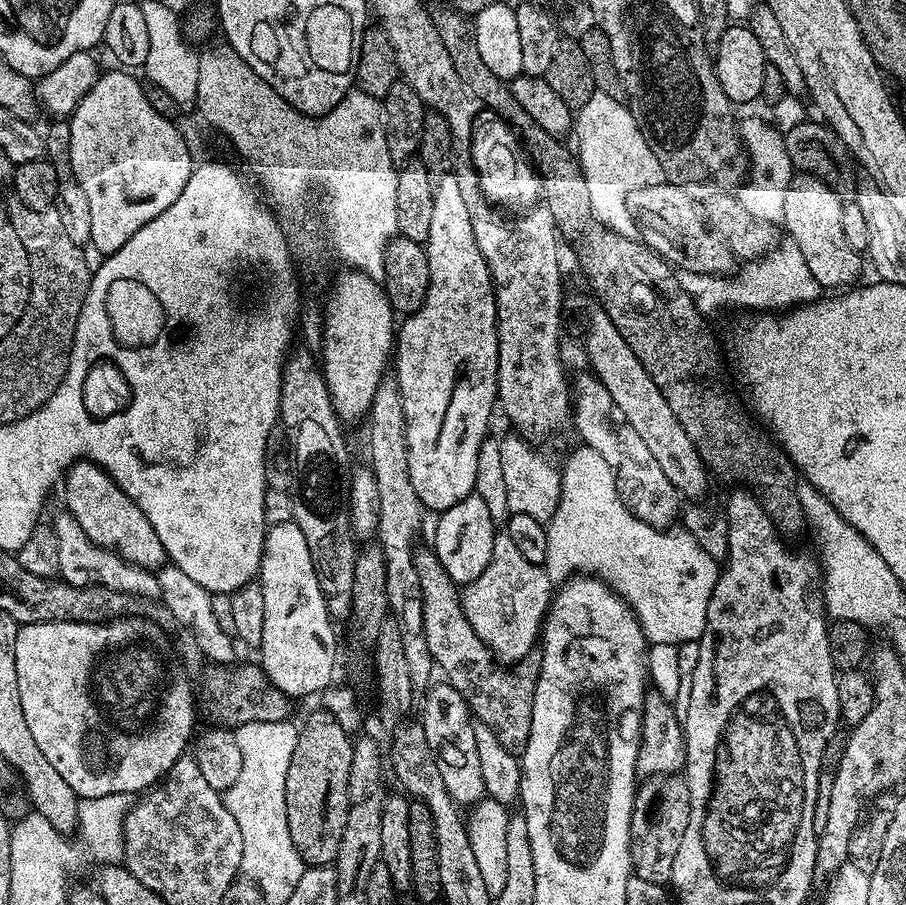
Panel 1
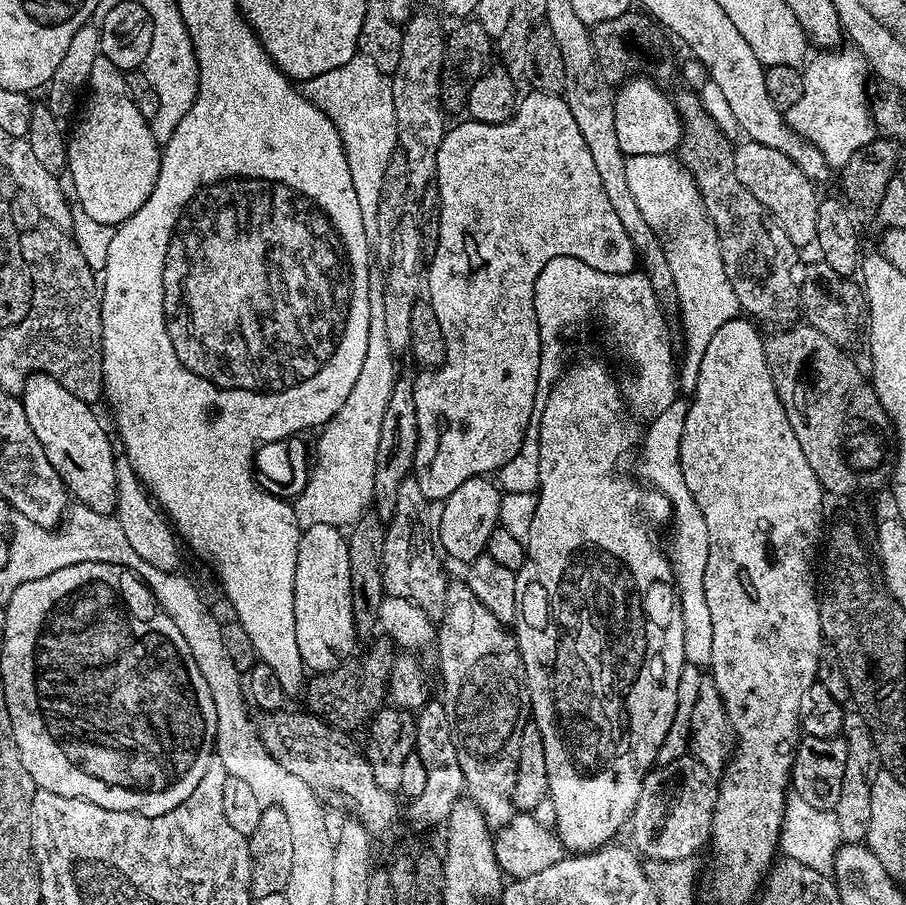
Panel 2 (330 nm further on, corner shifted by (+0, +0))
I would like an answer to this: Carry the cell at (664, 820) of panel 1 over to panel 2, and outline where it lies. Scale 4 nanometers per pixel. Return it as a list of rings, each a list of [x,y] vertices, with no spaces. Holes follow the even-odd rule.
[[[691,754],[678,757],[678,761],[680,768],[684,768],[684,780],[680,780],[680,784],[684,784],[684,788],[680,788],[680,804],[672,808],[672,816],[668,816],[668,824],[664,824],[664,836],[656,840],[656,848],[652,848],[649,860],[674,862],[678,858],[695,857],[696,851],[703,844],[705,847],[712,839],[712,822],[718,791],[717,777]]]

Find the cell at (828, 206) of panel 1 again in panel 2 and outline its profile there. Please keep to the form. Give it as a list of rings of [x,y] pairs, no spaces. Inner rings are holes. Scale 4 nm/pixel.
[[[745,139],[744,144],[735,145],[736,157],[734,168],[738,170],[738,182],[766,206],[768,213],[777,220],[786,230],[790,242],[794,242],[797,250],[804,250],[804,247],[815,245],[816,231],[818,230],[818,206],[821,197],[816,196],[817,185],[782,150],[770,150],[770,146],[762,146],[758,142]]]

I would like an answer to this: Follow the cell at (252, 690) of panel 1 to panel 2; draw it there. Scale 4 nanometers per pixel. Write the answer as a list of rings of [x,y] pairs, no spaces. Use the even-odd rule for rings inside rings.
[[[384,638],[377,639],[372,646],[361,660],[352,658],[329,672],[317,672],[307,677],[302,700],[308,703],[306,708],[311,715],[331,728],[341,728],[343,732],[352,734],[355,733],[355,728],[363,729],[380,711],[388,694],[388,679],[397,653]]]

